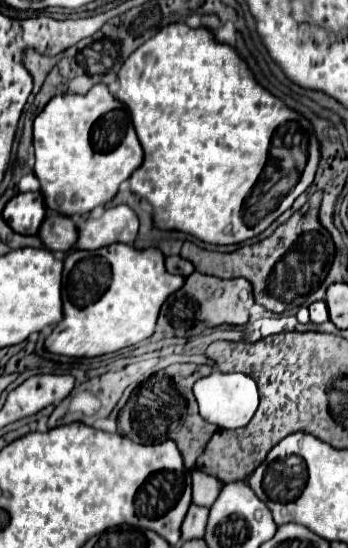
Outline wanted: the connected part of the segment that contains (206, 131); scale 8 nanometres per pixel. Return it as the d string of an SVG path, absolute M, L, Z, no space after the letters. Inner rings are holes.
M171 23L169 27L165 25L155 37L151 37L139 49L135 49L135 53L123 63L123 67L119 71L119 83L121 83L121 87L117 91L117 97L121 101L125 101L125 105L129 107L137 137L139 137L139 141L143 145L143 151L145 151L143 165L129 179L131 191L135 195L145 197L153 205L153 215L155 215L157 227L161 227L161 229L179 229L179 231L191 233L191 235L195 235L195 237L199 237L201 241L207 241L207 243L219 243L219 245L241 243L245 239L251 239L251 237L263 233L313 183L315 171L321 163L321 143L315 135L315 129L313 129L311 121L307 117L303 117L301 113L297 113L295 109L287 107L281 99L273 97L265 87L261 87L255 81L255 75L249 71L247 63L235 51L235 47L231 47L227 43L219 43L215 39L213 31L209 31L205 27L191 29L187 23ZM269 145L277 145L277 147L285 145L285 147L281 147L281 153L273 151L273 155L269 155Z

